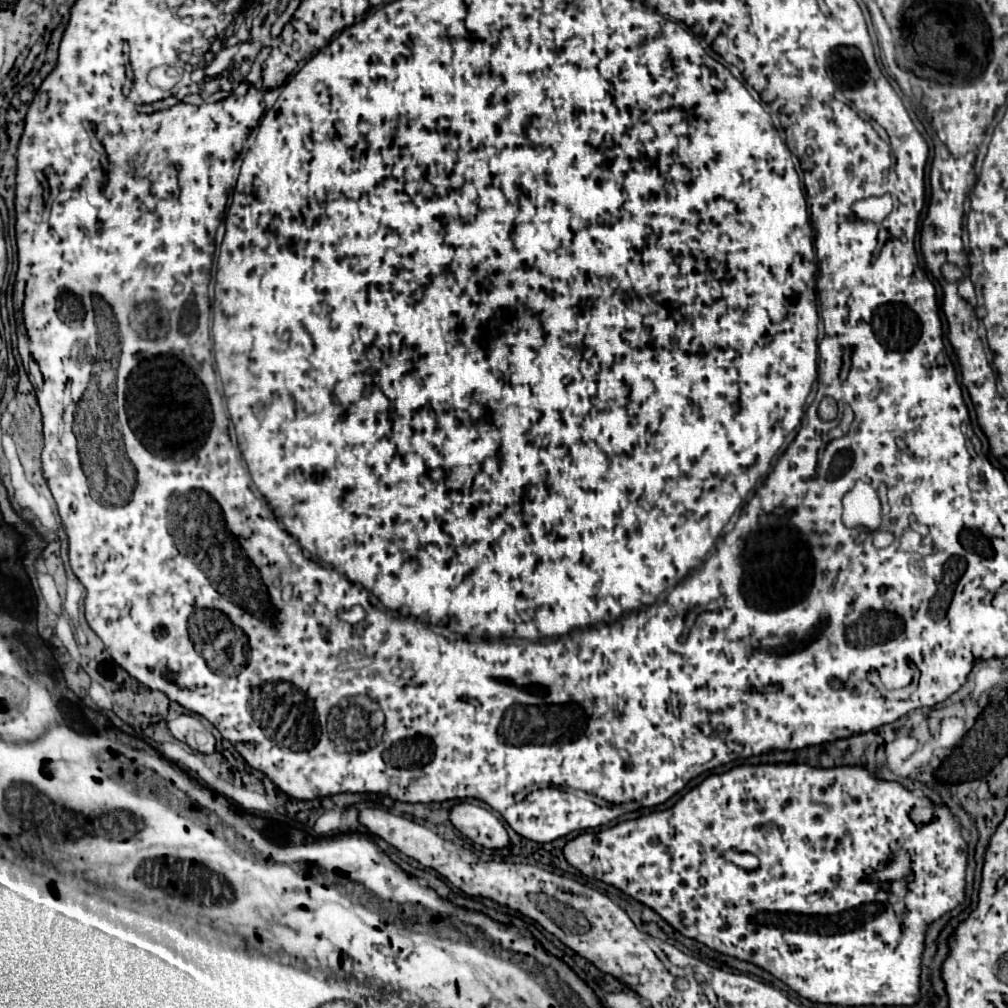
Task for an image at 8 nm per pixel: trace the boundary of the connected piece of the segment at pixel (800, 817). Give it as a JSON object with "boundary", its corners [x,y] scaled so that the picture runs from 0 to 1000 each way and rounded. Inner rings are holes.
{"boundary":[[[767,757],[767,759],[733,759],[733,761],[727,761],[727,763],[723,763],[723,765],[719,765],[719,767],[713,767],[713,769],[703,769],[695,779],[691,779],[689,783],[686,783],[682,789],[678,789],[666,803],[660,803],[660,805],[650,805],[650,807],[644,807],[644,809],[638,809],[638,811],[634,811],[634,813],[628,813],[628,814],[620,814],[620,816],[612,816],[612,818],[608,818],[608,820],[604,820],[604,822],[598,822],[598,824],[594,824],[594,826],[576,826],[576,828],[572,828],[570,832],[566,832],[566,834],[563,834],[561,836],[561,840],[559,840],[559,848],[561,848],[561,852],[563,852],[563,856],[566,858],[566,860],[570,860],[570,862],[574,862],[578,868],[582,868],[582,870],[586,870],[586,872],[594,872],[594,874],[600,874],[600,876],[604,876],[604,878],[608,878],[608,880],[612,880],[612,882],[616,882],[618,886],[622,886],[622,888],[626,888],[628,892],[632,892],[632,894],[636,894],[638,898],[642,898],[642,900],[646,900],[648,904],[652,904],[668,922],[672,922],[676,928],[680,928],[680,930],[686,930],[686,932],[691,932],[693,936],[699,936],[703,941],[709,941],[709,943],[713,943],[713,945],[717,945],[717,947],[725,947],[725,949],[731,949],[731,951],[737,951],[737,953],[743,953],[743,955],[749,955],[751,959],[755,959],[755,961],[759,961],[759,963],[763,963],[765,967],[769,967],[771,971],[775,971],[779,977],[783,977],[787,983],[791,983],[795,989],[801,989],[803,993],[809,993],[809,995],[824,995],[824,997],[840,997],[840,999],[850,999],[850,997],[870,997],[870,999],[874,999],[874,997],[894,997],[894,999],[898,999],[898,997],[908,997],[910,993],[912,993],[912,989],[914,989],[914,949],[916,949],[916,943],[918,943],[918,926],[922,918],[926,916],[926,914],[930,914],[936,906],[939,906],[939,904],[943,904],[943,902],[947,902],[949,898],[953,898],[955,894],[957,894],[957,878],[959,878],[959,874],[957,874],[957,862],[959,862],[959,848],[961,848],[961,838],[959,838],[959,834],[957,834],[957,830],[955,830],[955,820],[953,820],[953,816],[947,813],[947,811],[943,808],[940,800],[938,798],[933,799],[933,803],[930,803],[930,813],[926,814],[926,816],[922,816],[922,818],[914,818],[914,820],[910,820],[910,818],[906,818],[904,816],[904,813],[902,813],[902,803],[904,803],[904,799],[909,799],[910,796],[924,796],[922,792],[916,790],[913,787],[906,787],[898,783],[896,779],[892,779],[892,777],[888,777],[888,775],[876,775],[876,773],[872,773],[872,771],[866,771],[858,761],[842,761],[842,759],[832,759],[832,761],[822,761],[822,763],[818,763],[818,761],[805,761],[805,759],[799,759],[799,757]],[[890,838],[898,838],[902,844],[904,844],[904,848],[906,848],[906,870],[902,872],[902,886],[900,886],[900,890],[898,890],[898,897],[896,894],[897,888],[900,885],[900,876],[898,874],[898,870],[900,867],[904,867],[904,850],[902,845],[897,842],[893,841],[886,845],[886,853],[880,858],[877,863],[865,864],[864,866],[871,866],[871,879],[864,880],[864,878],[860,878],[860,876],[854,876],[854,874],[850,874],[850,872],[854,872],[860,864],[864,864],[864,862],[872,862],[872,860],[876,860],[880,854],[882,854],[882,846],[884,846],[884,842],[888,842]]]}

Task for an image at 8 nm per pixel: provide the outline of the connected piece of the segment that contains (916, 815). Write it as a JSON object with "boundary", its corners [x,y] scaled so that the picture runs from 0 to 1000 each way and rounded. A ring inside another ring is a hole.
{"boundary":[[[924,798],[919,802],[906,802],[903,806],[905,814],[909,817],[920,817],[926,812],[928,799]]]}

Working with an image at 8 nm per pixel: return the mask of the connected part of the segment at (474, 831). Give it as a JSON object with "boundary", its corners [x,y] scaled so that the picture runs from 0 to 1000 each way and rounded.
{"boundary":[[[455,797],[447,803],[447,816],[467,834],[483,842],[499,842],[505,838],[505,828],[501,818],[483,803]]]}

